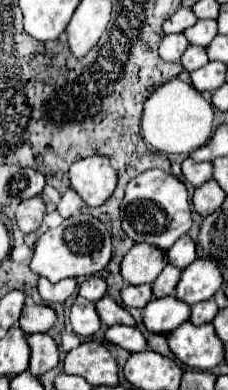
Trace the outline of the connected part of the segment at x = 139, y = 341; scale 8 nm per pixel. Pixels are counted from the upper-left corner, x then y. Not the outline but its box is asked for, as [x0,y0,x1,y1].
[104,326,146,352]

